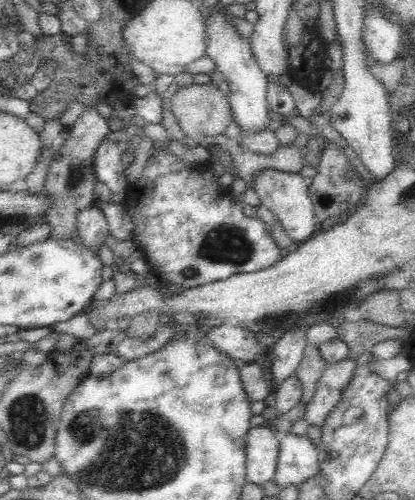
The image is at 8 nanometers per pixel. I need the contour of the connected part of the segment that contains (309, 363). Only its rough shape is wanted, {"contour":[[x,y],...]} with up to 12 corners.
{"contour":[[307,344],[296,368],[303,403],[316,394],[327,361]]}

